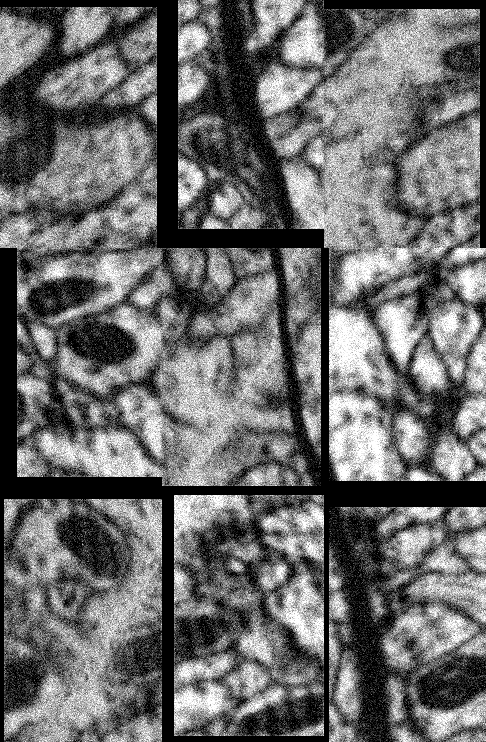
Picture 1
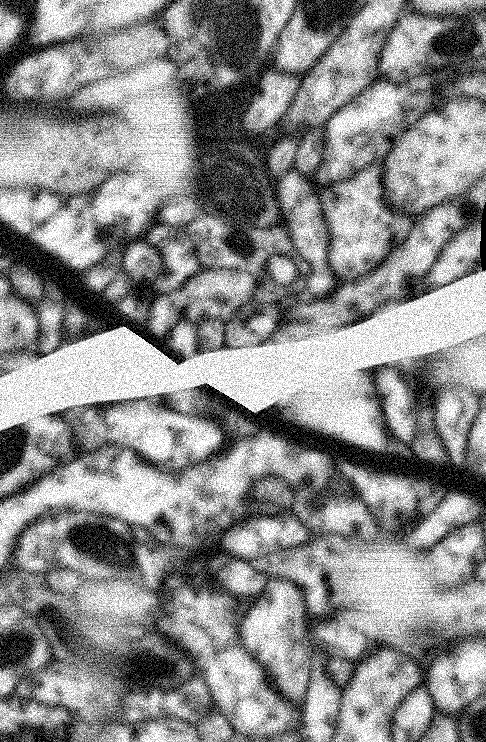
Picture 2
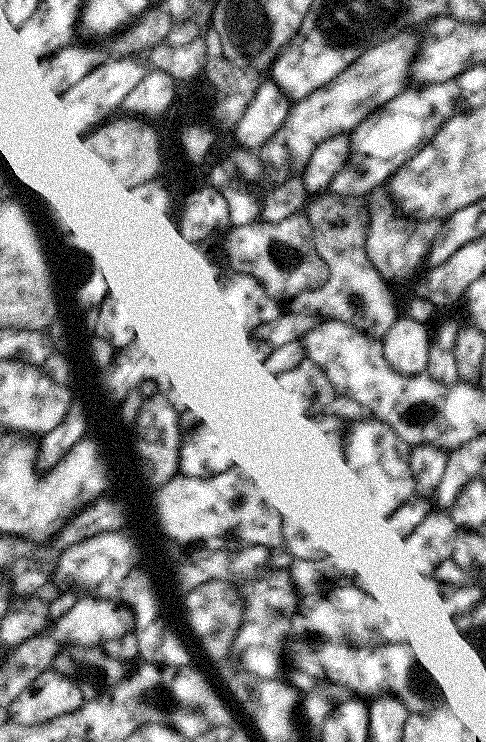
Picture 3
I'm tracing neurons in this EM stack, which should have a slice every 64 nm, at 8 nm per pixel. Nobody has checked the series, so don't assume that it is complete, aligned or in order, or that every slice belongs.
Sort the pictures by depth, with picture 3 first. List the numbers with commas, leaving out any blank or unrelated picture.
3, 2, 1

